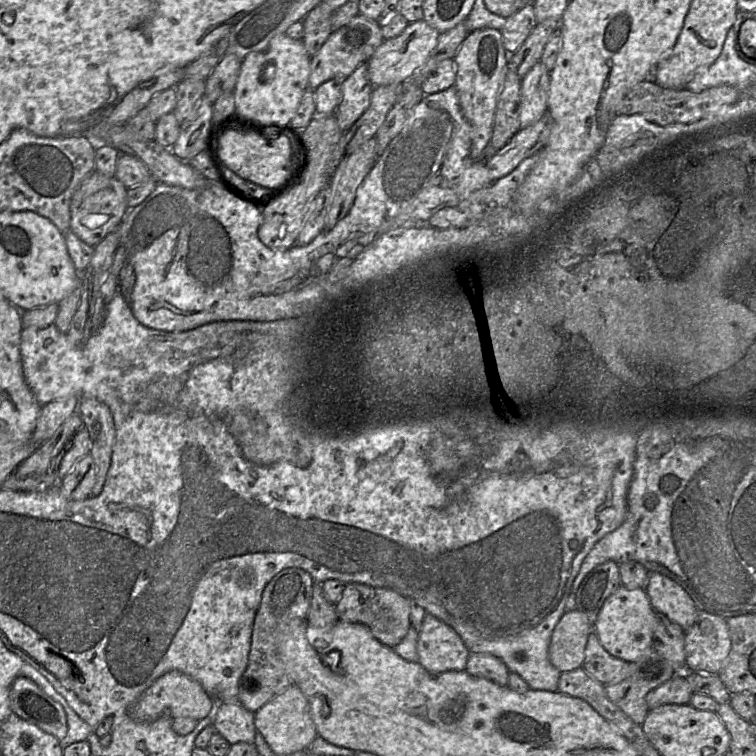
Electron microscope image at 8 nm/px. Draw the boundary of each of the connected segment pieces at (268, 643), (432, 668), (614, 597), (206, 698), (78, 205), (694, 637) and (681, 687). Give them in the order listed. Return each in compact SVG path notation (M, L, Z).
M295 567L281 571L265 587L252 627L248 665L239 681L238 700L245 709L255 713L293 685L281 659L280 633L295 619L307 621L313 588L311 575Z
M426 613L417 642L418 663L428 672L466 670L470 651L461 637L441 620Z
M621 586L605 600L593 625L593 632L610 655L622 661L634 663L653 649L655 625L656 611L645 590L630 590Z
M177 670L165 673L156 679L129 707L130 716L142 722L153 722L160 717L204 719L214 707L214 700L194 678Z
M95 170L73 194L70 210L70 230L83 242L95 247L109 233L118 229L130 210L127 205L127 188L115 176L107 177Z
M699 612L694 624L685 631L687 671L717 674L731 649L726 620Z
M683 673L659 685L646 695L648 709L666 704L688 704L693 695L690 684Z

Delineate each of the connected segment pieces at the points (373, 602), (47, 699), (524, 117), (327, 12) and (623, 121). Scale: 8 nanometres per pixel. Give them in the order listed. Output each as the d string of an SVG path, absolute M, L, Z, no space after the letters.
M349 583L335 608L339 621L367 626L380 643L390 648L394 648L403 640L411 626L408 599L389 588Z
M25 676L15 678L10 688L10 702L13 714L60 741L66 737L68 724L64 708L33 680Z
M539 61L521 81L521 128L535 123L546 114L549 88L550 71Z
M322 1L310 10L302 20L304 26L302 41L311 57L320 50L332 33L332 15L332 9Z
M619 114L610 123L605 141L595 158L605 175L614 175L637 162L644 155L661 146L656 133L666 133L666 125L647 120L641 114Z

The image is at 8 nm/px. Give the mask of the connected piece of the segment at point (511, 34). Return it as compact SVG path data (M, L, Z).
M529 2L506 18L506 23L500 30L504 49L509 54L513 54L536 25L537 20L534 13L534 6L532 2Z

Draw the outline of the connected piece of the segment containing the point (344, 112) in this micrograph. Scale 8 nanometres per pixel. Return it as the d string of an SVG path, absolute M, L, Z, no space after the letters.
M360 64L342 86L342 98L335 117L342 131L349 130L368 109L374 85L369 79L368 64Z

